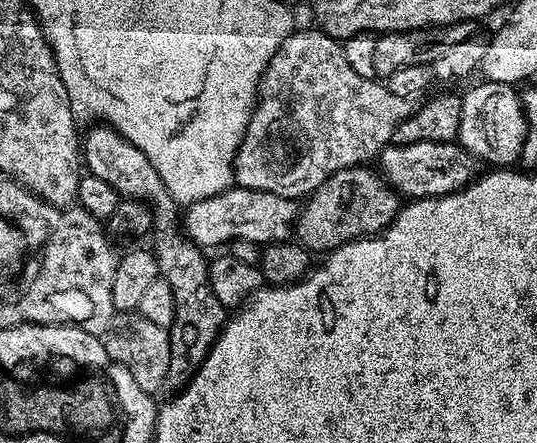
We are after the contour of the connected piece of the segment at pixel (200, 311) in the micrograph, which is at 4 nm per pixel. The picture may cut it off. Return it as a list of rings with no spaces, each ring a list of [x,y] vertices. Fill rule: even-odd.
[[[106,126],[88,127],[81,140],[81,160],[90,175],[109,182],[109,186],[113,186],[120,197],[146,201],[151,207],[155,260],[159,264],[161,279],[169,282],[175,299],[175,317],[169,329],[171,345],[166,387],[171,390],[186,388],[195,377],[197,369],[203,365],[203,359],[215,345],[215,339],[229,319],[228,309],[217,302],[217,294],[213,294],[208,257],[203,257],[206,256],[204,249],[187,239],[181,227],[180,205],[175,203],[169,190],[165,190],[161,174],[153,170],[149,158],[145,158],[145,154],[137,150],[133,142],[121,138],[117,130]]]

